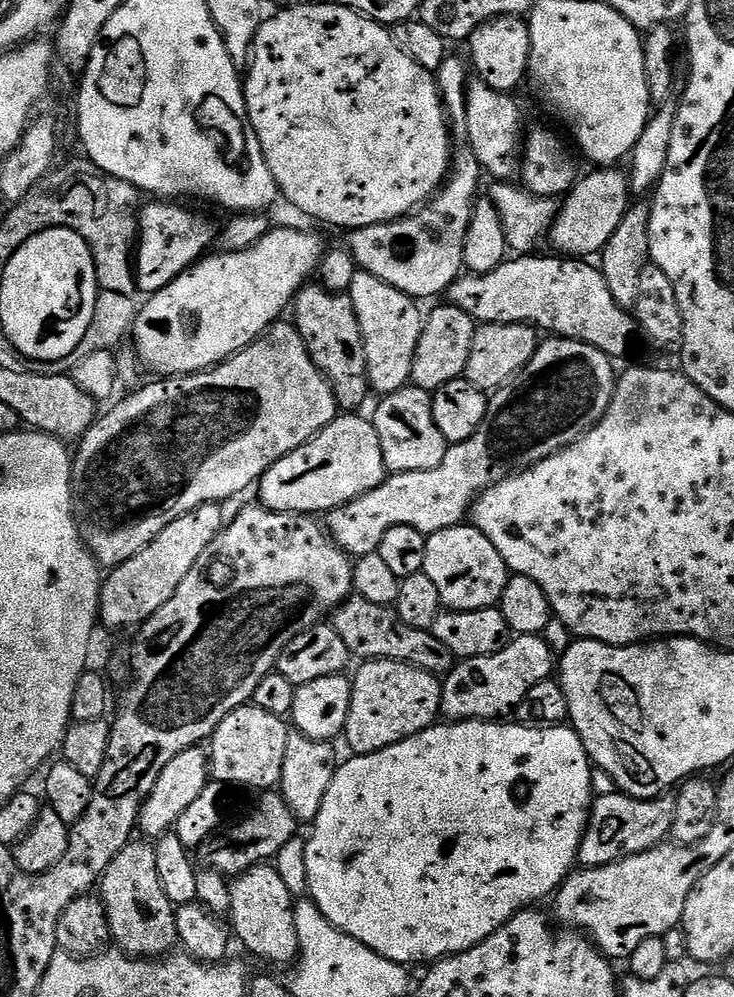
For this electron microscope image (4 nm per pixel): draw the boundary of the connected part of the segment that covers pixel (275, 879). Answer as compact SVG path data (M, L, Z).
M271 863L259 864L250 870L246 870L242 875L235 877L229 883L230 890L230 928L238 939L244 943L244 948L248 952L253 952L260 960L269 960L272 964L291 965L297 959L300 940L296 937L296 910L294 898L290 890L286 890L286 885L282 883L278 870Z

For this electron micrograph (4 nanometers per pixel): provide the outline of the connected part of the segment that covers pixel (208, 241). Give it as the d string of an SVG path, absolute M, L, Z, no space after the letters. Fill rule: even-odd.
M148 202L140 209L138 221L138 247L134 252L134 267L136 270L136 286L141 293L151 294L162 290L174 278L181 276L187 268L191 268L213 247L218 231L217 225L212 225L204 216L183 208L180 202Z

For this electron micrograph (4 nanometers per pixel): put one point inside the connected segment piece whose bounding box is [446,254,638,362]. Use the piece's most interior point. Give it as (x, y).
(561, 296)

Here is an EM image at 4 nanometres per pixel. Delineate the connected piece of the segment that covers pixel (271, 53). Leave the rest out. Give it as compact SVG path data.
M310 2L297 8L285 7L283 11L277 16L269 15L261 24L256 42L252 46L246 79L243 81L248 117L254 126L254 134L262 146L266 166L270 166L270 174L274 174L279 195L283 199L285 196L302 215L309 216L312 220L321 220L324 224L333 224L336 228L344 228L343 230L401 220L427 204L440 191L441 184L448 179L454 163L452 136L448 133L450 121L447 112L444 111L444 100L436 85L435 75L418 66L418 62L410 58L410 54L403 52L398 46L395 35L385 25L366 18L353 8L347 8L338 2L332 4Z

